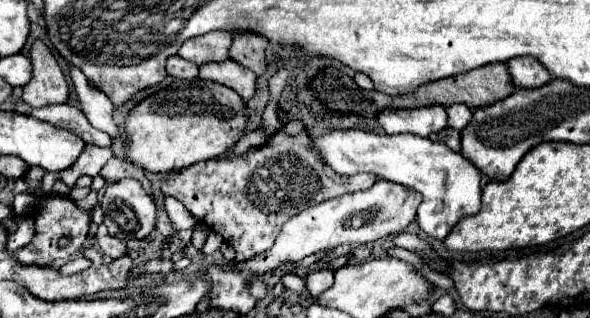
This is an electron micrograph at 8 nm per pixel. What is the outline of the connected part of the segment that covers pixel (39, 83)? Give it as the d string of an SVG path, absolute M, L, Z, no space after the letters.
M35 41L31 47L31 63L33 79L23 87L23 101L31 107L67 103L69 85L65 81L65 75L53 53L41 41Z

